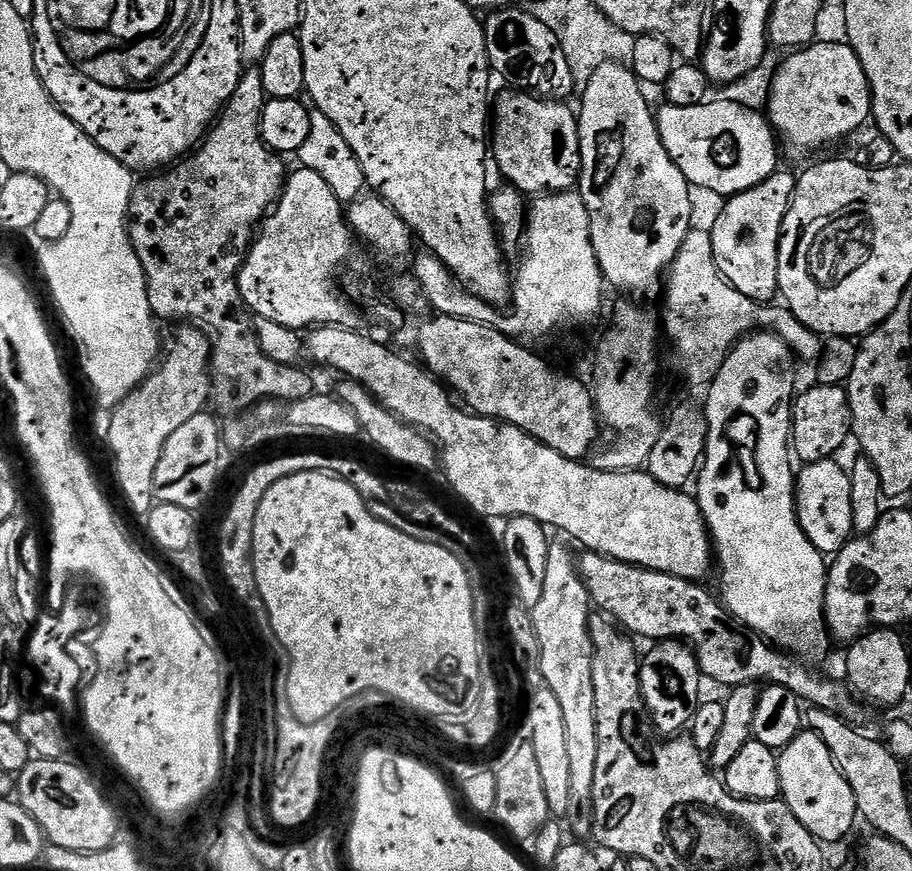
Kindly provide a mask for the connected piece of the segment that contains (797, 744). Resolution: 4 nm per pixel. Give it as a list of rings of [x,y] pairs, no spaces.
[[[802,730],[794,742],[779,749],[778,774],[784,803],[821,845],[836,844],[851,834],[852,827],[858,824],[854,790],[850,790],[850,782],[846,782],[830,750],[826,750],[826,742],[816,732]]]

